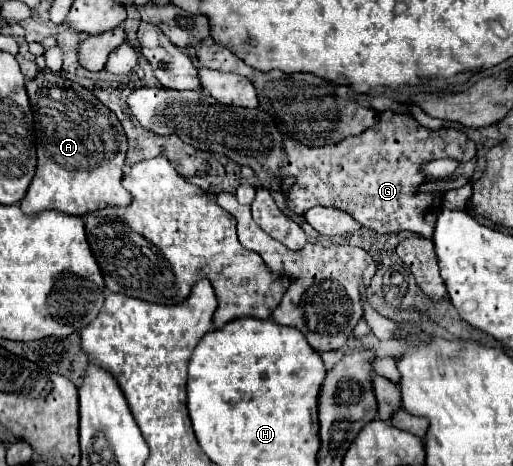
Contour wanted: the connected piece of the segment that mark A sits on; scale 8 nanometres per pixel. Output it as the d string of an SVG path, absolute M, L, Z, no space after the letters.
M51 72L29 80L27 94L35 116L39 160L35 178L19 204L21 210L27 216L45 210L85 216L107 206L129 206L131 194L121 186L127 136L119 118L93 92Z

